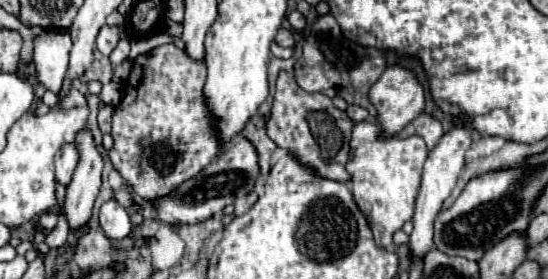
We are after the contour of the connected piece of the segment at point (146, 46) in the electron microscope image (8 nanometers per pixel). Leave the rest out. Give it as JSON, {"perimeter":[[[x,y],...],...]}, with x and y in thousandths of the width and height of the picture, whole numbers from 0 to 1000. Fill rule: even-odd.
{"perimeter":[[[294,115],[294,122],[279,122],[279,129],[261,129],[254,143],[243,143],[239,151],[239,194],[235,194],[235,215],[243,215],[246,201],[254,194],[268,194],[276,186],[279,172],[294,165],[294,158],[308,158],[316,151],[316,129],[308,129],[305,115]]]}

